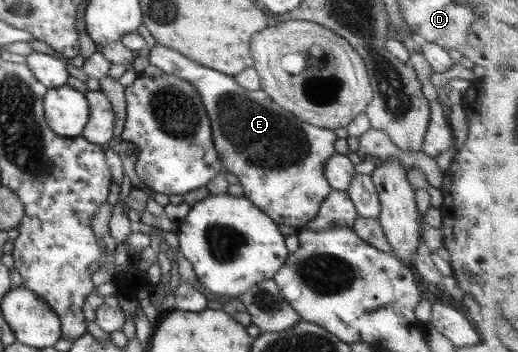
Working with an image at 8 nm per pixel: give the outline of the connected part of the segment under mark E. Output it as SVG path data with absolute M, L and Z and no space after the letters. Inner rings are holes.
M154 44L154 47L149 50L147 59L149 64L159 68L164 75L180 78L194 87L208 117L212 142L221 166L236 176L244 198L247 198L260 212L269 216L274 224L283 224L296 232L304 229L314 220L320 203L331 191L323 168L335 153L334 141L337 138L333 130L312 126L312 123L296 118L296 115L290 114L283 107L272 102L272 99L262 90L244 90L236 84L233 77L200 66L166 46Z

